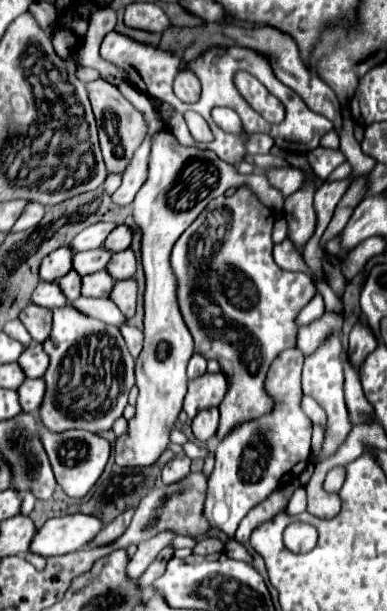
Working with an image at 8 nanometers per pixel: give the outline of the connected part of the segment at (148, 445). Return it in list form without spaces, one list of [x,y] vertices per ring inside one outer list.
[[[160,129],[152,135],[148,177],[134,197],[132,213],[142,229],[142,265],[146,271],[144,349],[136,359],[136,385],[140,395],[136,401],[136,415],[128,421],[126,433],[116,439],[116,465],[154,465],[170,445],[170,431],[182,411],[188,385],[186,363],[194,353],[192,335],[176,303],[176,277],[170,269],[170,251],[206,203],[224,195],[230,187],[248,187],[266,207],[282,211],[284,197],[268,183],[266,175],[240,175],[234,165],[222,161],[210,149],[176,143],[176,137],[168,129]]]

